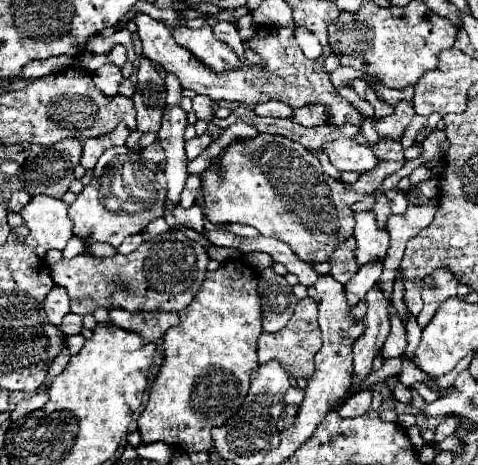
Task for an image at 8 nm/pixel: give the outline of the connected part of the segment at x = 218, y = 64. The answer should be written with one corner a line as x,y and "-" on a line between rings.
203,25
201,29
189,29
189,27
171,27
171,33
175,41
185,47
189,53
193,53
201,63
209,65
215,73
223,73
225,69
237,69
237,55
235,51
219,41
213,35
213,29
209,25

